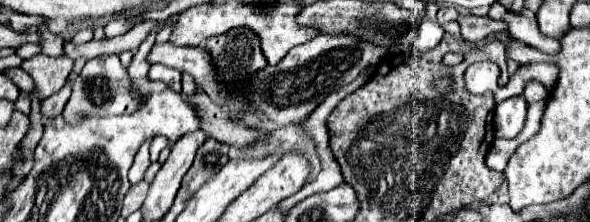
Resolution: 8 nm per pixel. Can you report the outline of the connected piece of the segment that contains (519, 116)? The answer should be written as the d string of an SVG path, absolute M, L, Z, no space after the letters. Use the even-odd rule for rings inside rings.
M515 96L501 102L495 110L495 136L515 138L523 130L525 112L527 112L527 102L523 96Z

